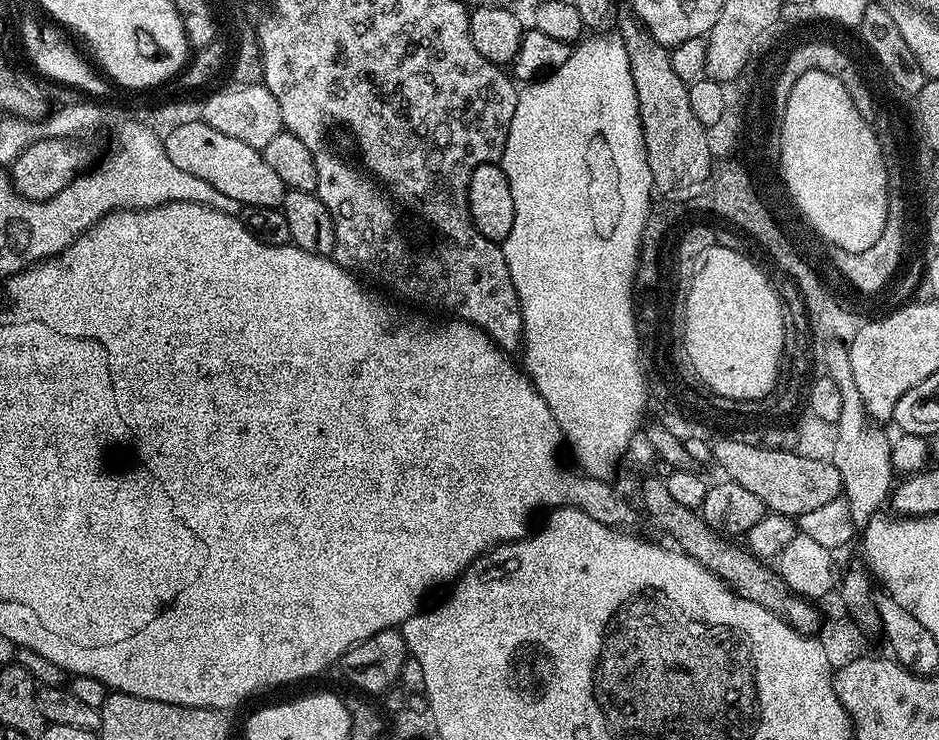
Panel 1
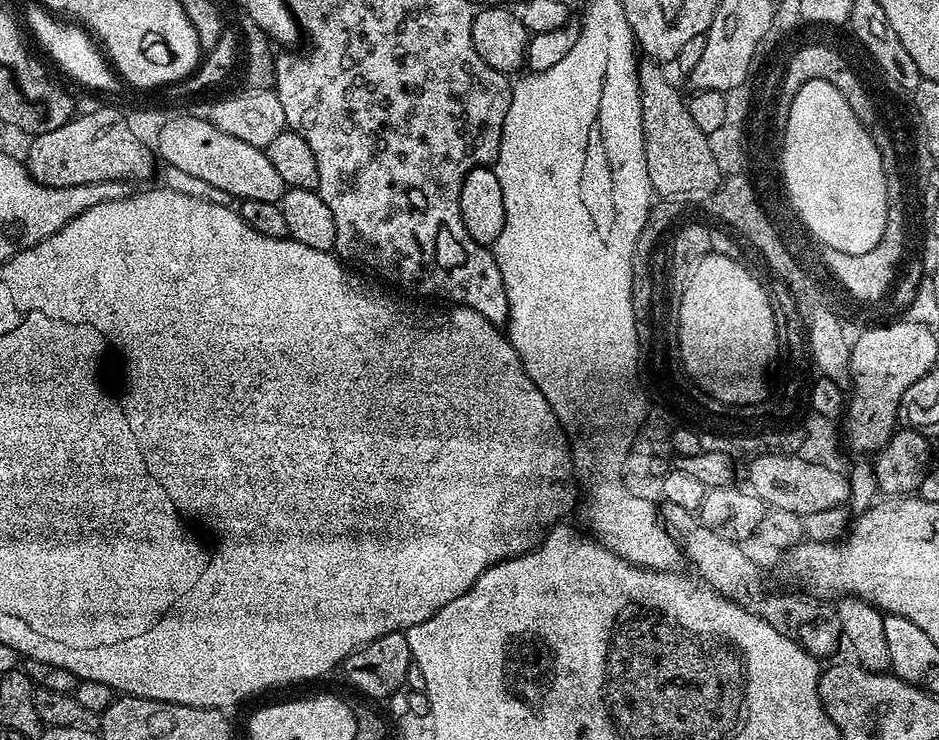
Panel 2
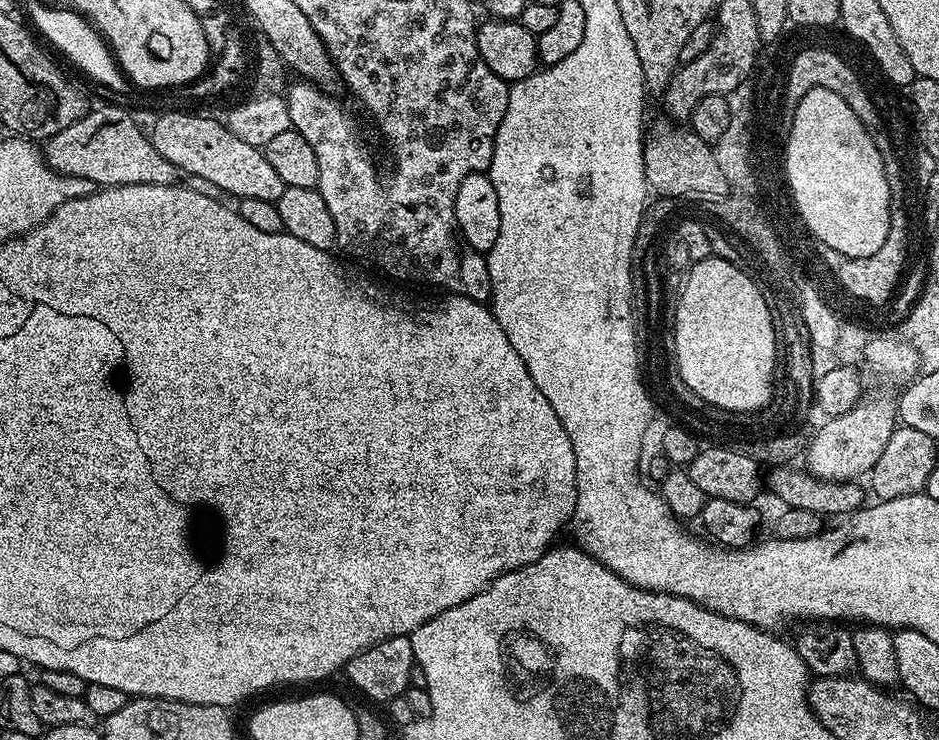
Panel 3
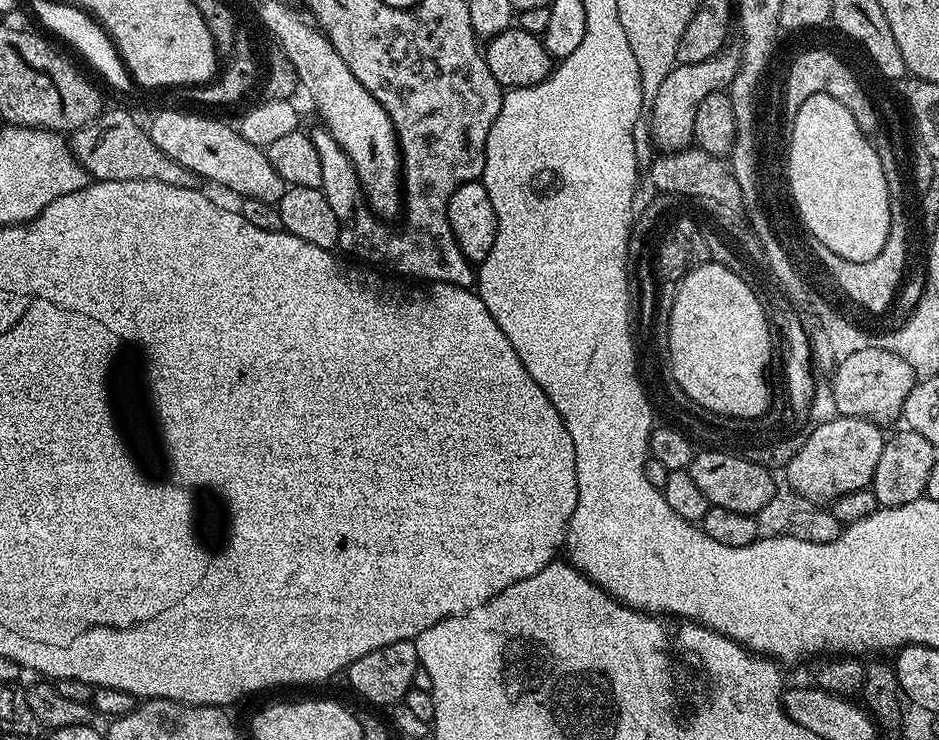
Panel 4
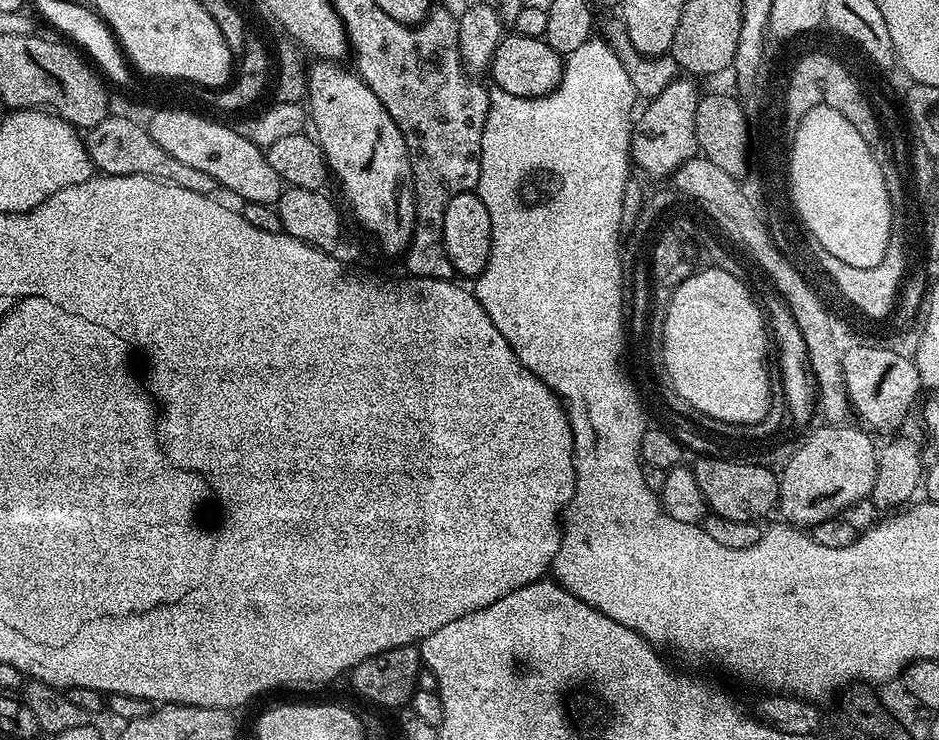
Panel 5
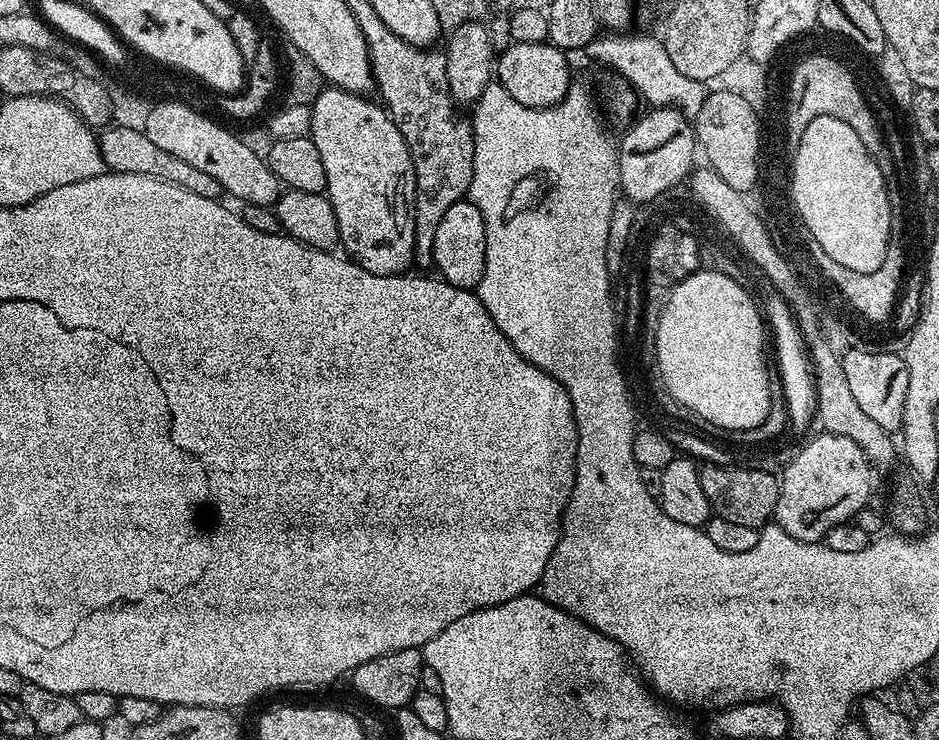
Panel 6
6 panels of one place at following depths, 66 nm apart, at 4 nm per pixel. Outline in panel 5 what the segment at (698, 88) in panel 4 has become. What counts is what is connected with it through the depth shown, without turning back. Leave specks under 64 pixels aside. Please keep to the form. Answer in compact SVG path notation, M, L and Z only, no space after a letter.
M692 78L674 79L657 97L643 105L644 113L642 108L634 124L636 159L648 169L649 174L664 173L668 168L675 170L680 160L698 152L694 118L702 92L696 89L696 84Z

